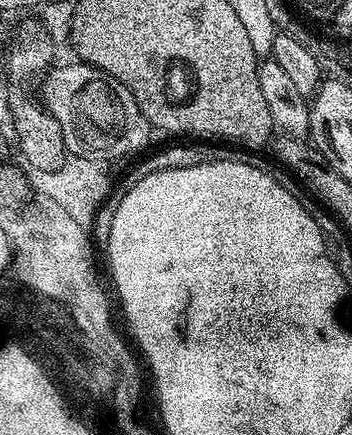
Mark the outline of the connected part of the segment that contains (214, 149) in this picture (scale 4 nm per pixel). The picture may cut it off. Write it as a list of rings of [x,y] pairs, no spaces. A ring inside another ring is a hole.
[[[183,142],[187,144],[171,144],[168,148],[163,148],[160,152],[155,152],[152,156],[136,159],[131,169],[124,176],[120,175],[116,179],[111,188],[111,192],[105,198],[103,205],[95,213],[95,222],[91,230],[91,241],[94,251],[99,254],[106,253],[109,246],[109,230],[113,230],[113,214],[117,214],[117,206],[121,206],[121,198],[125,198],[125,194],[129,194],[129,190],[133,190],[133,186],[137,186],[137,182],[149,178],[149,174],[157,174],[161,170],[185,170],[185,166],[205,166],[209,162],[241,162],[241,166],[253,166],[257,170],[261,170],[265,174],[269,174],[269,178],[273,178],[273,182],[281,182],[281,186],[285,186],[285,190],[293,193],[300,191],[301,185],[296,180],[294,174],[283,167],[282,164],[276,162],[270,155],[259,156],[258,151],[240,148],[238,146],[224,146],[219,142]]]

